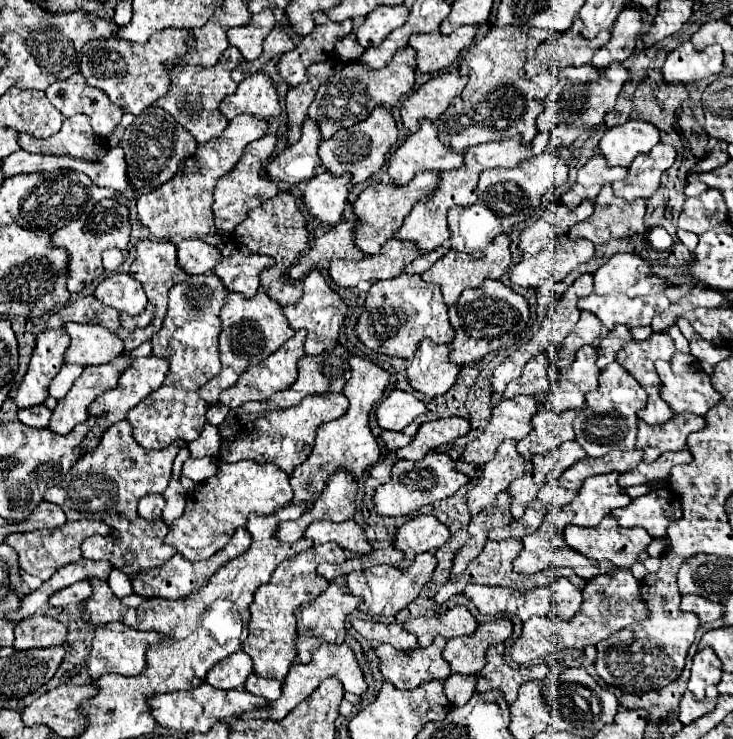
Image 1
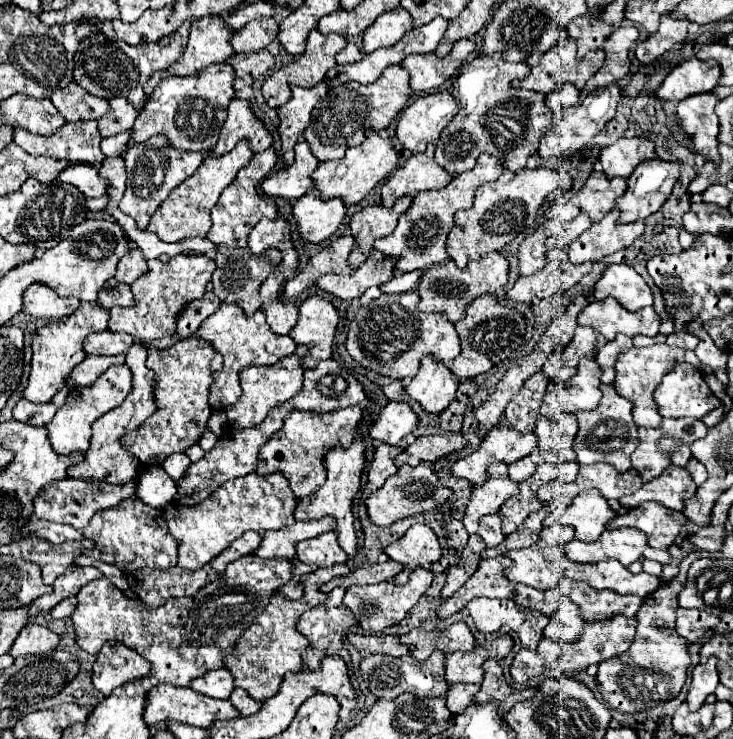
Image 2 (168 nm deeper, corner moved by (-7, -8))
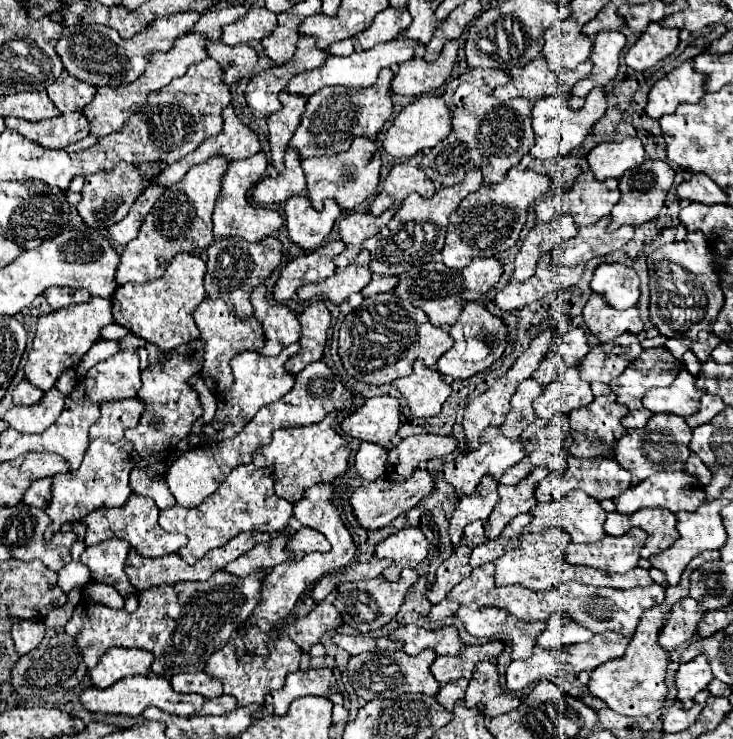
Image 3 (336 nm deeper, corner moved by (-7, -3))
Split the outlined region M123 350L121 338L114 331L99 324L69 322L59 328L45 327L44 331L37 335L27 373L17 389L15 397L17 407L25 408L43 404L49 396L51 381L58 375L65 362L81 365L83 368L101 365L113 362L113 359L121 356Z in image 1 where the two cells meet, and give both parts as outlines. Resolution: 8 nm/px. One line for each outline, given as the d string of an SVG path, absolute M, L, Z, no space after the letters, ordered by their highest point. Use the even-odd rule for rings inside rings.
M69 322L64 328L70 336L69 348L64 356L66 363L84 368L113 362L123 353L121 338L107 327Z
M64 326L45 327L44 331L37 335L27 373L17 389L15 397L17 407L25 408L43 404L49 396L51 381L66 362L64 356L69 344L70 336Z

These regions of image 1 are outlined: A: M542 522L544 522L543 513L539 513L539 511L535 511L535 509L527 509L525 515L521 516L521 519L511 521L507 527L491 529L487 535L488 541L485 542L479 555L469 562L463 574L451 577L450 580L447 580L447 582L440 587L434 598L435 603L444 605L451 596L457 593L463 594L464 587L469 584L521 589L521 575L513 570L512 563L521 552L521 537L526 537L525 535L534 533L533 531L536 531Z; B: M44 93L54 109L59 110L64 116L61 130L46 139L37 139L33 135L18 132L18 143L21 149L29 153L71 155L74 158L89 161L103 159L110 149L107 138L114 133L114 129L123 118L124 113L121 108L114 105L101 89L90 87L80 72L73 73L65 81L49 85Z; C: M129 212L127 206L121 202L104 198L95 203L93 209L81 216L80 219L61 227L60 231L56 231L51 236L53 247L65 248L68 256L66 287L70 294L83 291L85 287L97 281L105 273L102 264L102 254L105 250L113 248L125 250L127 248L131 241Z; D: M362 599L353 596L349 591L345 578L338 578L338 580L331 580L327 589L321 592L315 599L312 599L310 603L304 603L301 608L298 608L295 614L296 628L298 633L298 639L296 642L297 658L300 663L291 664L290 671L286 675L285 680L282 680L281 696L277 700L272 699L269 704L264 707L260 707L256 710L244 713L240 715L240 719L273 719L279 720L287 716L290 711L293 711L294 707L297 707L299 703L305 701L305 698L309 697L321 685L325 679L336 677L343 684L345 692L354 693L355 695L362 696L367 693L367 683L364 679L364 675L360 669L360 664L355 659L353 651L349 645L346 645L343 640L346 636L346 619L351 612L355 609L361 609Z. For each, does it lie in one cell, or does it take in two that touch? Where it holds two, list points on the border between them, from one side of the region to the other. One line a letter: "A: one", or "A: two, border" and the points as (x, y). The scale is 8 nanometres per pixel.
A: two, border (488, 540), (500, 540), (509, 537), (520, 540)
B: two, border (64, 118), (72, 114), (83, 113), (89, 119), (92, 130), (106, 138)
C: one
D: two, border (343, 643), (320, 644), (311, 652), (311, 658), (308, 662), (300, 663)

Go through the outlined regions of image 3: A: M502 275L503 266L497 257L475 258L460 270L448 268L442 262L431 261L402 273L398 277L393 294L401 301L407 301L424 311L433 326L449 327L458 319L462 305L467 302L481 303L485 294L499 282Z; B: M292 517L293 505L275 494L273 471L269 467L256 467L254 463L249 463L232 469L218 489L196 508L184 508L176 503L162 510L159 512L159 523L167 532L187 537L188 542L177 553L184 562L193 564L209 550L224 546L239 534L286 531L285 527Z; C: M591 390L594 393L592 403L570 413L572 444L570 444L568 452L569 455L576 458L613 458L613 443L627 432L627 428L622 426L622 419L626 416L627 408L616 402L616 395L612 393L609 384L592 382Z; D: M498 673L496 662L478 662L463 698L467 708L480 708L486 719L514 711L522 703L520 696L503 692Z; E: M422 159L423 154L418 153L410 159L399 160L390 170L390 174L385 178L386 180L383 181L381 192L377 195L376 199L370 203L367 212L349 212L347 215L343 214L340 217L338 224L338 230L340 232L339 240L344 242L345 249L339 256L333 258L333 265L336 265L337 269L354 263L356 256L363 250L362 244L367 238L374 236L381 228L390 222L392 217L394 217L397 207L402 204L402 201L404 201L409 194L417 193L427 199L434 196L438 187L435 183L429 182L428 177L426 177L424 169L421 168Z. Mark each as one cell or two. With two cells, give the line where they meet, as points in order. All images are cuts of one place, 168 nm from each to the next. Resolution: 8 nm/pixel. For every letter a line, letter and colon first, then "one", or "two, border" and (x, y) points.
A: one
B: one
C: one
D: one
E: two, border (396, 207), (388, 207), (379, 215), (367, 212)

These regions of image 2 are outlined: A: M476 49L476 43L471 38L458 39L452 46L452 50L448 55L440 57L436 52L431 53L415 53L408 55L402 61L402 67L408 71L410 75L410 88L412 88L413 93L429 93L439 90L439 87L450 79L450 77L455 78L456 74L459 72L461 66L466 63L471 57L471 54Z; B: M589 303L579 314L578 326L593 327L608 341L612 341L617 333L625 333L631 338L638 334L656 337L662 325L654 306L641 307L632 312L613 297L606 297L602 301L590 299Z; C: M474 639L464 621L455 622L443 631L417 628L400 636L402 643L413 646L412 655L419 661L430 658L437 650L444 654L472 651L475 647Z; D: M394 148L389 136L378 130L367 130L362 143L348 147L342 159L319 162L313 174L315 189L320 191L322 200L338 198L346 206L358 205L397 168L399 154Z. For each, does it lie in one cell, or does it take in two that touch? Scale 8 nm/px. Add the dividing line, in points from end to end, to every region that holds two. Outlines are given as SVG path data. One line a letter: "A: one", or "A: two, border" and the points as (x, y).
A: one
B: one
C: one
D: one

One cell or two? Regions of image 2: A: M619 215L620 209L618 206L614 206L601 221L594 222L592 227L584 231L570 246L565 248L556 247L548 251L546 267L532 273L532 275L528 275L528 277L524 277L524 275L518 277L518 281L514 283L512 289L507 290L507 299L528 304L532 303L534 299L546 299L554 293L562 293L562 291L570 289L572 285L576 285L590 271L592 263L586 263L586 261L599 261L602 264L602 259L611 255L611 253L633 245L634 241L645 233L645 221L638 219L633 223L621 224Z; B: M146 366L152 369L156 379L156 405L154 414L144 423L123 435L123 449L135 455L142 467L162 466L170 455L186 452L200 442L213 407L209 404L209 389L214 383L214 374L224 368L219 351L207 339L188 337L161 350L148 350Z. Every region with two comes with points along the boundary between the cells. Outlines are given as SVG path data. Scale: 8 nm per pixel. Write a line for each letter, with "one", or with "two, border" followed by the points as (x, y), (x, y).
A: two, border (566, 247), (567, 256), (572, 261), (576, 263), (585, 262)
B: one

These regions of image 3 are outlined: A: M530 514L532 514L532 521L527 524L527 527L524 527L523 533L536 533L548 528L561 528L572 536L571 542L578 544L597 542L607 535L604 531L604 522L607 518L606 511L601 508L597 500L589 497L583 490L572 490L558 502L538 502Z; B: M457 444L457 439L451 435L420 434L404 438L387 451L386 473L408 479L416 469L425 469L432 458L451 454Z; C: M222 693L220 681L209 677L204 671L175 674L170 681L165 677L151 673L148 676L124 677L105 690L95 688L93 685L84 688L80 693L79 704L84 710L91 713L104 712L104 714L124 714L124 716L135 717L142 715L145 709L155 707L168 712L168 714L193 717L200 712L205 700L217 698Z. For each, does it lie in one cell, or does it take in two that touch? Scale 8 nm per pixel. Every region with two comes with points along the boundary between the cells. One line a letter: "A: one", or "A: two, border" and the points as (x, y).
A: one
B: one
C: two, border (169, 681), (168, 684), (178, 693), (197, 693), (205, 699)

